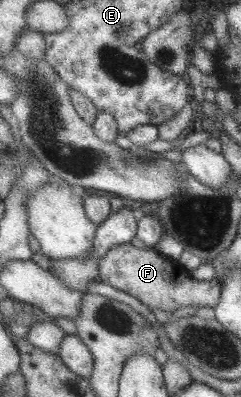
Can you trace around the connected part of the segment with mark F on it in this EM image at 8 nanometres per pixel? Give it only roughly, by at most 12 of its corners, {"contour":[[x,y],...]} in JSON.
{"contour":[[130,242],[98,261],[98,281],[170,314],[214,308],[221,284]]}

